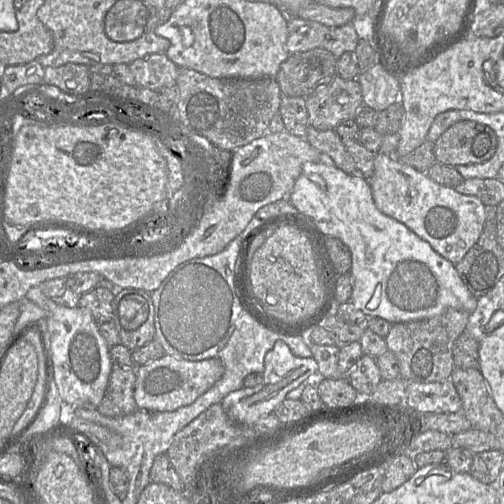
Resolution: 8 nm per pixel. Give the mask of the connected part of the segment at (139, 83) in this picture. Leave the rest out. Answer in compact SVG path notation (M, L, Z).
M154 53L129 64L137 87L157 90L176 83L178 66L165 53Z

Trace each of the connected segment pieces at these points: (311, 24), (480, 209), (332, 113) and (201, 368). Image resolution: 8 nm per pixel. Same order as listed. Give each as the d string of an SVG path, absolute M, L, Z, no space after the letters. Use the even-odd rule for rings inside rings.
M287 16L287 51L289 54L301 53L320 48L330 28L315 21Z
M380 152L375 153L373 172L367 180L379 211L403 223L454 265L478 241L486 219L486 206L477 197L440 185L426 173Z
M335 76L324 81L305 98L309 126L334 130L345 120L354 119L363 105L361 87L356 79L344 80Z
M168 354L162 358L136 366L134 400L138 409L150 412L169 412L193 403L211 388L223 375L223 365L219 359L189 361L176 359Z

